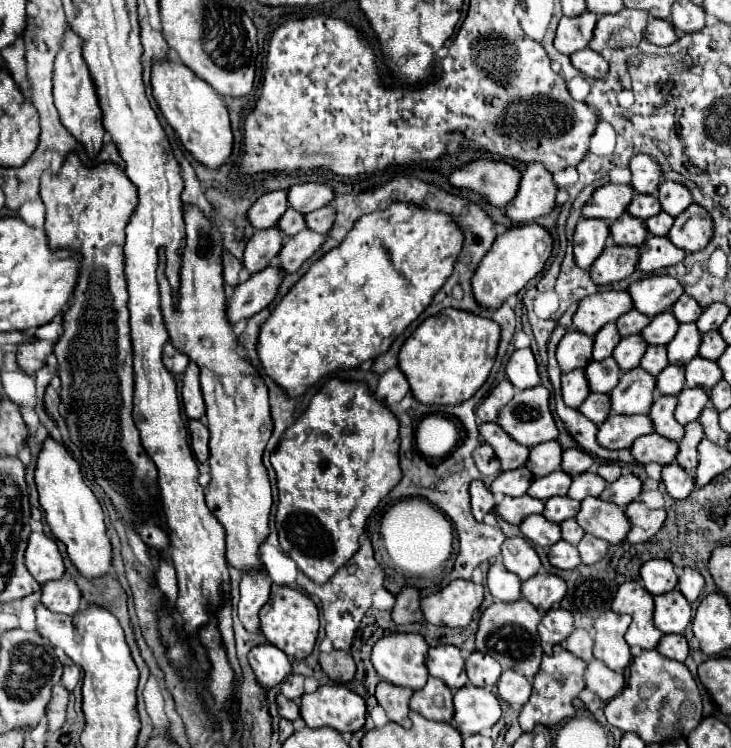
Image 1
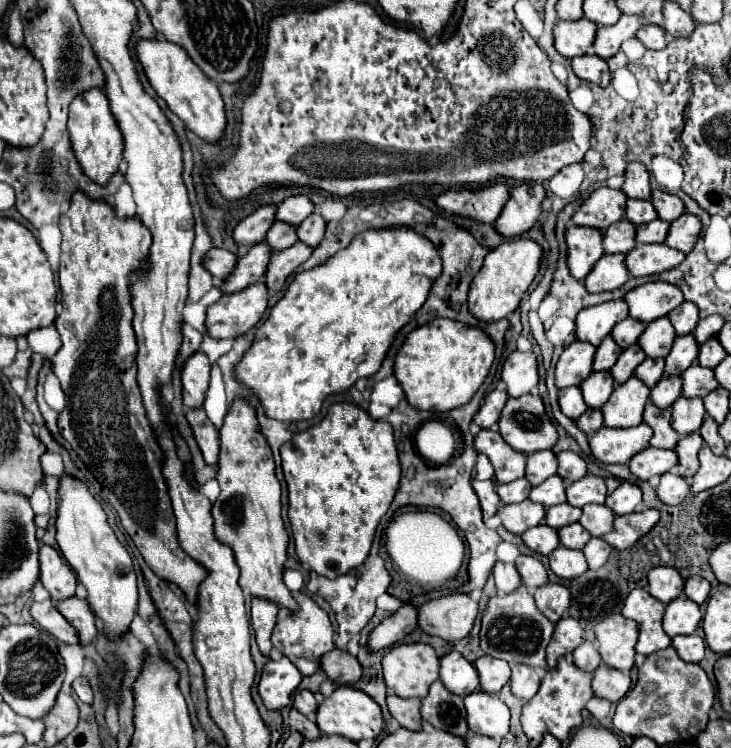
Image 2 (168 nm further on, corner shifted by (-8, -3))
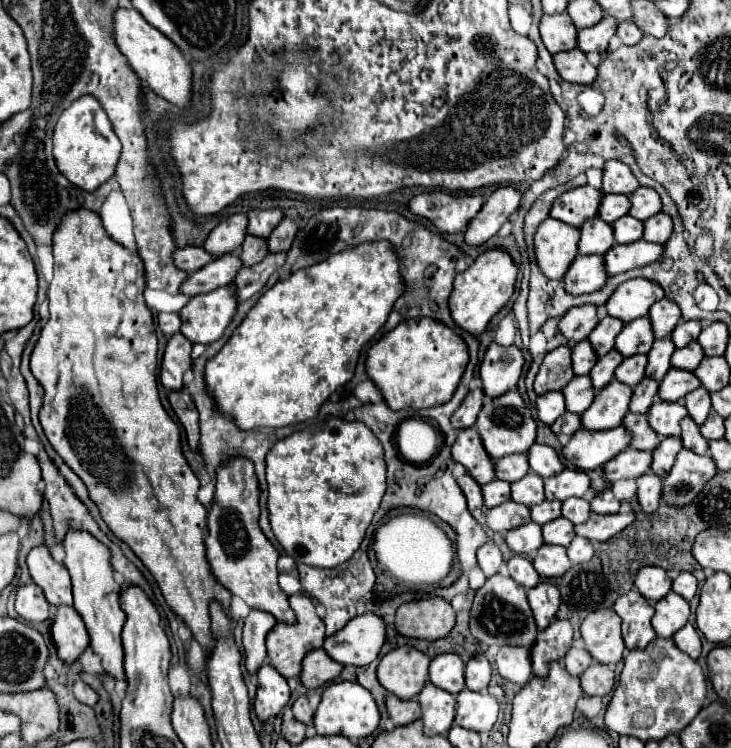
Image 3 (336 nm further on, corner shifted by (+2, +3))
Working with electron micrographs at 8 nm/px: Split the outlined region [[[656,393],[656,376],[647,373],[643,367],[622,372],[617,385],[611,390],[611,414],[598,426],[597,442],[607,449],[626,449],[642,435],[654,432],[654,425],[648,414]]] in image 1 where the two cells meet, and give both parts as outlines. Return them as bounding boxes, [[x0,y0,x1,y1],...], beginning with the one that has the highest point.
[[611,366,656,416],[596,413,654,450]]

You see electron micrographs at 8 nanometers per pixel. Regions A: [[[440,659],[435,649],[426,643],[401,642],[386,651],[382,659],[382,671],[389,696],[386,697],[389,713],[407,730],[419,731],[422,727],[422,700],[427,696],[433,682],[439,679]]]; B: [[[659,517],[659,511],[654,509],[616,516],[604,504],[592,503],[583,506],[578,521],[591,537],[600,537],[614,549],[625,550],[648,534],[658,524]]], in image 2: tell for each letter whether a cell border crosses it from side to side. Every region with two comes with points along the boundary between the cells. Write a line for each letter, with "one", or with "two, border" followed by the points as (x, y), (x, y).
A: two, border (389, 693), (392, 692), (406, 698), (417, 697), (421, 701)
B: two, border (616, 516), (613, 519), (612, 530), (599, 536)

